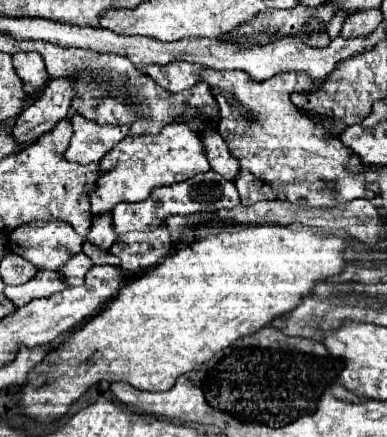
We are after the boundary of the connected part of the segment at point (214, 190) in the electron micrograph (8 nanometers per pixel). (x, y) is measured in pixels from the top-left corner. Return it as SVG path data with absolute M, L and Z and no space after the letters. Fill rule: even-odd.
M209 170L203 174L197 174L185 182L171 184L171 186L161 186L151 192L151 198L147 202L139 202L139 206L115 206L113 210L113 228L115 234L125 234L131 230L141 230L149 232L155 230L165 216L179 214L179 216L189 216L197 212L219 212L219 210L231 210L239 204L239 194L237 188L231 180L225 180L221 174Z

